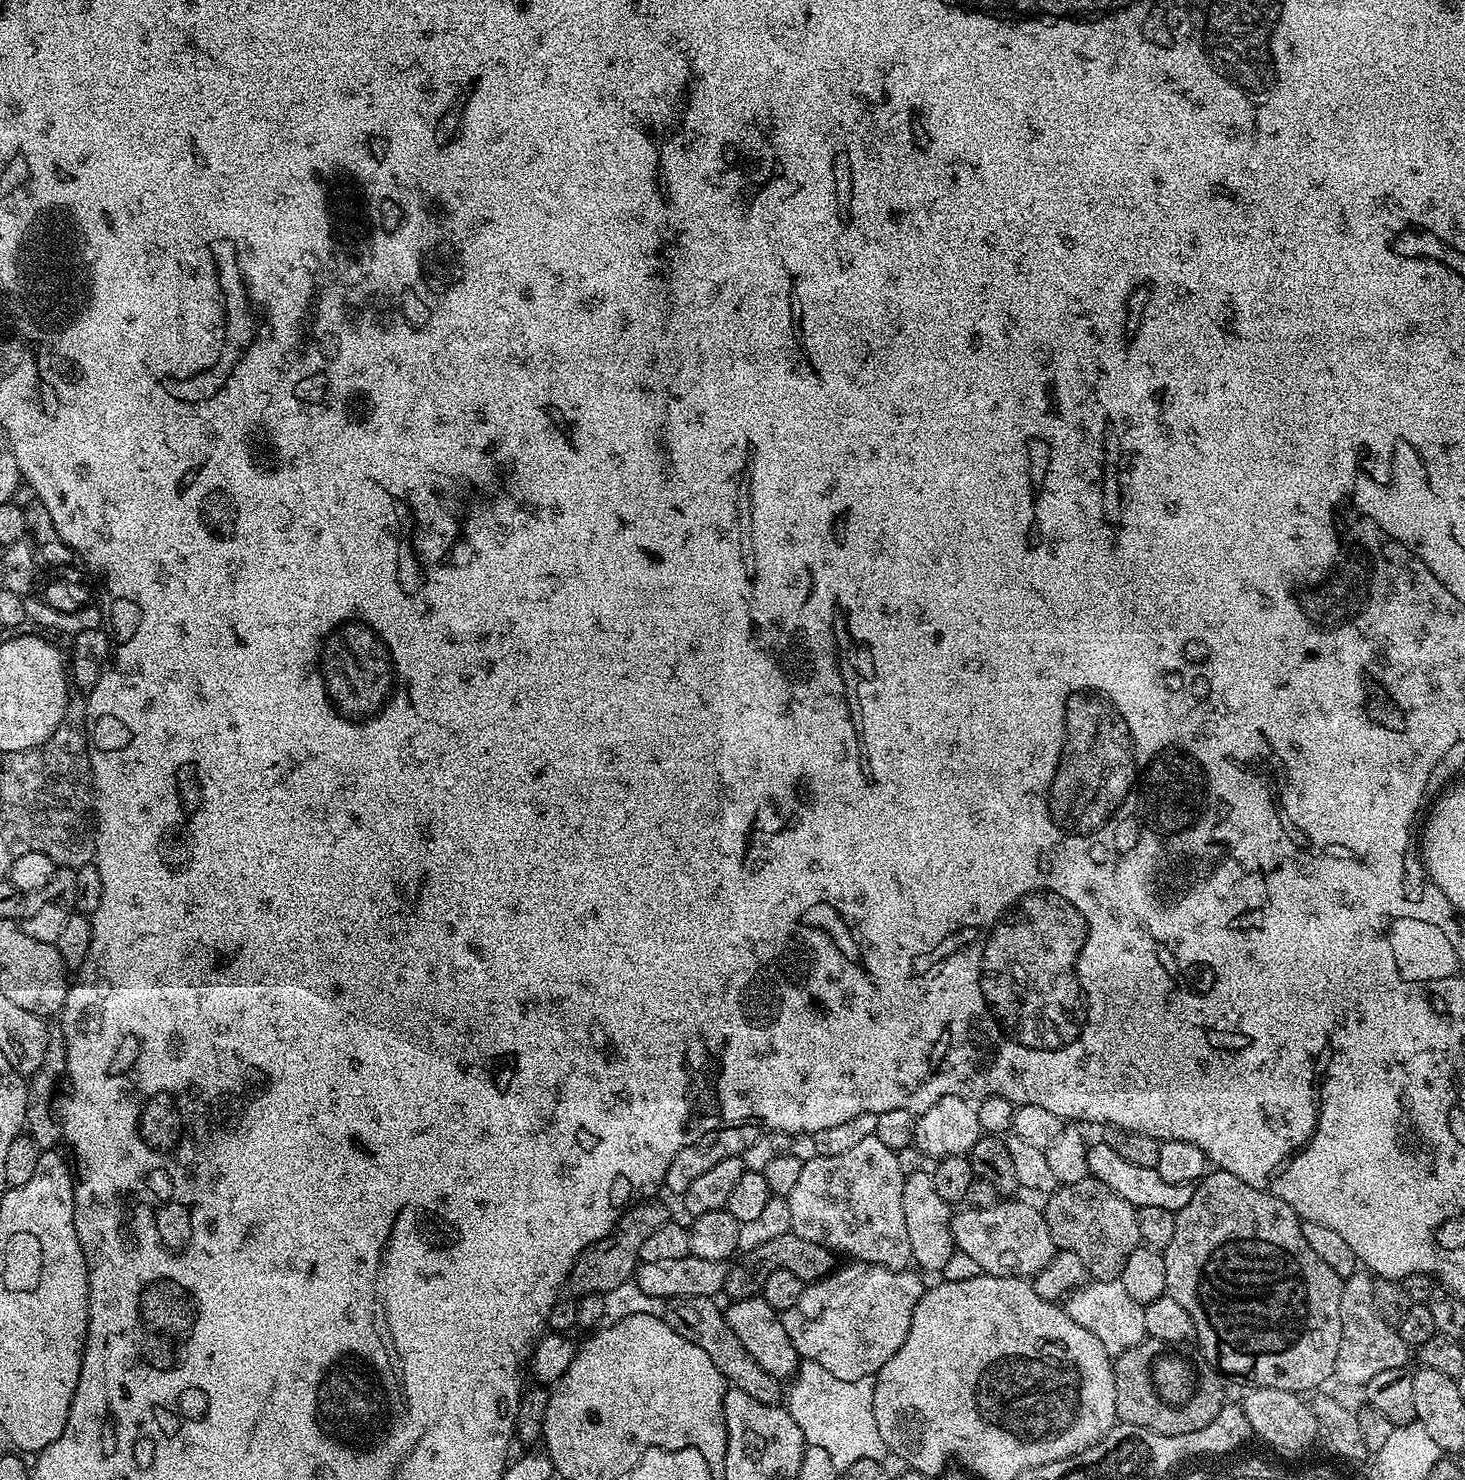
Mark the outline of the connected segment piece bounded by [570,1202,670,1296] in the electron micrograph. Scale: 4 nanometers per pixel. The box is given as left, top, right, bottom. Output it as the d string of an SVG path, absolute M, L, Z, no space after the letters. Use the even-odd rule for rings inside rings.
M637 1202L631 1205L624 1215L616 1220L608 1233L598 1242L594 1242L581 1256L576 1260L576 1265L572 1268L570 1277L570 1288L576 1291L580 1296L589 1296L592 1292L609 1294L615 1288L620 1288L624 1283L633 1279L634 1273L641 1263L640 1251L642 1242L658 1230L658 1226L669 1223L670 1216L660 1204L656 1202Z

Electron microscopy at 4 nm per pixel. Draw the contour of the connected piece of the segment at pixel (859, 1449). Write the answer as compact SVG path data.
M803 1359L789 1385L786 1407L802 1430L807 1445L825 1449L830 1458L836 1456L836 1448L840 1448L840 1452L848 1452L848 1456L852 1456L853 1462L879 1461L876 1457L876 1436L880 1433L873 1408L875 1385L875 1376L844 1380L836 1378L818 1362Z

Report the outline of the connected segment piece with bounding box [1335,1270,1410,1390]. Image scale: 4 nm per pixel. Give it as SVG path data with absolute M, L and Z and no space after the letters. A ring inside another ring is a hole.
M1358 1270L1347 1277L1342 1286L1342 1342L1338 1346L1335 1379L1356 1390L1363 1389L1370 1378L1382 1374L1382 1370L1404 1368L1410 1355L1408 1344L1402 1342L1399 1331L1378 1314L1374 1304L1375 1285L1373 1273Z

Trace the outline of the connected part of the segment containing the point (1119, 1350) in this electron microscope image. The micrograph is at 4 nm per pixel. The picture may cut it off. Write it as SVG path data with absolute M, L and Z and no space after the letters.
M1092 1280L1068 1293L1062 1304L1064 1313L1078 1326L1090 1330L1098 1342L1108 1352L1108 1355L1115 1358L1122 1355L1126 1350L1138 1346L1148 1336L1146 1330L1146 1318L1144 1317L1144 1305L1134 1302L1126 1286L1122 1286L1119 1280Z

